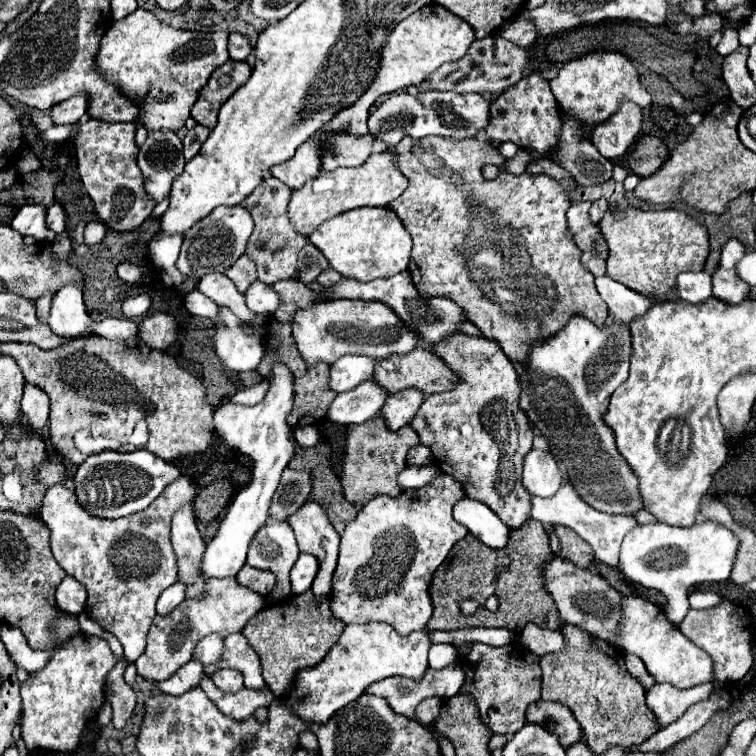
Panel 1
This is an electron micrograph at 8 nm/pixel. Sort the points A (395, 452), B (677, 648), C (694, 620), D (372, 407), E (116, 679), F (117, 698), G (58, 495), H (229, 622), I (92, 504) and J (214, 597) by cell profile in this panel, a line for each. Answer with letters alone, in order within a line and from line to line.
A
B
C
D
E F
G
H J
I

